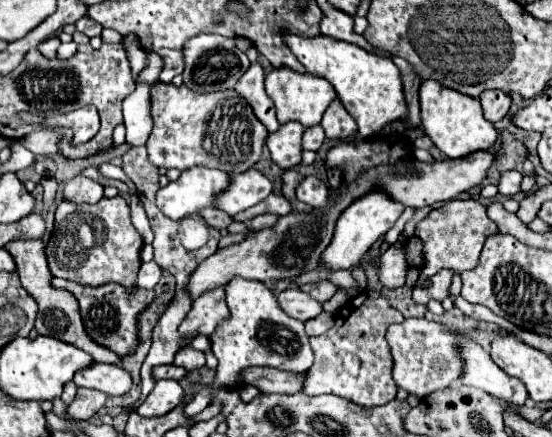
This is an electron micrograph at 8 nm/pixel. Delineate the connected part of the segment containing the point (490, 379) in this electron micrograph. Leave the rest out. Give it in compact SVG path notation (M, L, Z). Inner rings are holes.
M460 336L460 356L464 358L464 374L448 388L480 388L492 394L494 398L500 398L508 406L524 406L528 398L526 386L520 380L508 376L504 370L500 370L490 358L490 354L470 336Z

